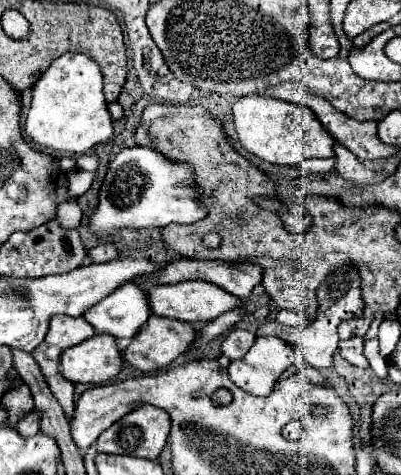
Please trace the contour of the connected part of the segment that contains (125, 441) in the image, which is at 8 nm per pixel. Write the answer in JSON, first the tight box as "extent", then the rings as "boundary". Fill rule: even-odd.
{"extent":[96,405,170,459],"boundary":[[[142,405],[136,411],[130,411],[128,415],[124,415],[112,427],[108,427],[96,439],[96,451],[108,453],[108,455],[132,455],[132,457],[144,457],[144,459],[158,459],[166,445],[168,433],[170,433],[168,413],[152,405]]]}

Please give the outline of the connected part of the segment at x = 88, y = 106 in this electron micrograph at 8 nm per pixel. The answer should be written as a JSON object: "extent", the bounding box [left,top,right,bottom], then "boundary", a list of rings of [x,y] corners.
{"extent":[26,53,112,155],"boundary":[[[64,53],[52,61],[34,85],[26,133],[32,143],[70,155],[84,155],[94,145],[106,143],[112,137],[112,117],[102,93],[102,73],[90,57]]]}

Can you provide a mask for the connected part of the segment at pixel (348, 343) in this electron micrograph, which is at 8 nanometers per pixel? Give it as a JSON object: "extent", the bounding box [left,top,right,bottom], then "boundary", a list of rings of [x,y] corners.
{"extent":[340,337,368,369],"boundary":[[[350,337],[346,341],[340,341],[340,355],[350,361],[356,367],[366,369],[368,367],[368,359],[362,353],[364,349],[364,337]]]}

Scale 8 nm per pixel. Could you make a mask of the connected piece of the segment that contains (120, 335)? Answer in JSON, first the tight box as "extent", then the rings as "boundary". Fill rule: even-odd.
{"extent":[84,283,150,339],"boundary":[[[126,283],[88,309],[84,319],[90,321],[98,333],[108,333],[116,339],[132,339],[148,321],[150,313],[146,291],[136,283]]]}

